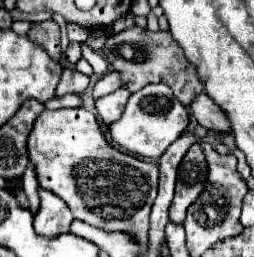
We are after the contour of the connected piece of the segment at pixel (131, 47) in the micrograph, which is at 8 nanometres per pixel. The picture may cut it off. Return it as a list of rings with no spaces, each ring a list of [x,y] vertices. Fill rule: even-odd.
[[[134,25],[130,29],[120,31],[118,35],[112,35],[106,41],[102,55],[118,73],[122,73],[124,87],[132,93],[140,91],[144,85],[150,83],[166,83],[174,89],[174,95],[182,101],[182,105],[190,105],[196,99],[196,95],[204,93],[204,83],[200,81],[194,65],[190,65],[182,47],[172,39],[168,31],[152,33]]]

